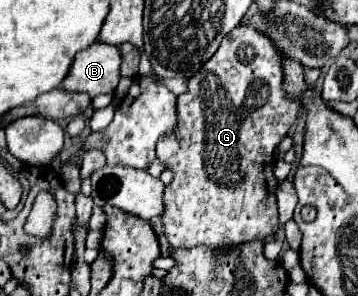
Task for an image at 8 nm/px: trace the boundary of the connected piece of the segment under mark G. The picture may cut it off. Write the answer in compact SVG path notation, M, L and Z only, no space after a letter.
M238 26L234 28L224 40L222 46L218 48L218 52L206 62L206 66L202 66L202 70L198 74L194 74L188 80L188 94L178 96L176 102L176 114L178 114L178 126L174 128L172 134L166 134L158 140L156 152L158 158L174 172L174 180L168 188L164 188L164 212L162 212L162 226L164 226L164 234L168 238L168 242L176 248L191 248L198 245L206 246L224 246L224 244L240 244L240 242L248 242L254 238L266 240L270 236L274 236L276 228L278 228L278 206L276 206L276 188L278 182L274 178L274 150L280 144L280 140L288 134L288 130L292 128L292 124L296 122L296 116L300 112L300 102L296 100L288 100L286 92L282 90L282 62L280 62L280 52L276 50L276 46L272 44L270 38L266 38L262 32L254 30L254 28L246 28L246 26Z

